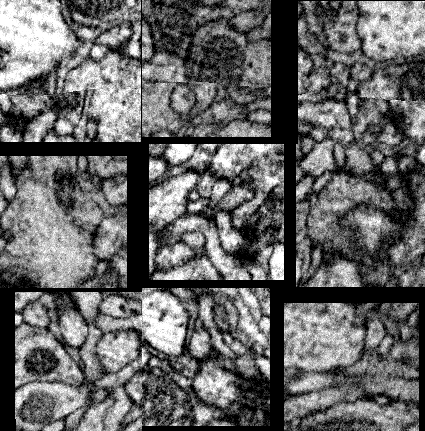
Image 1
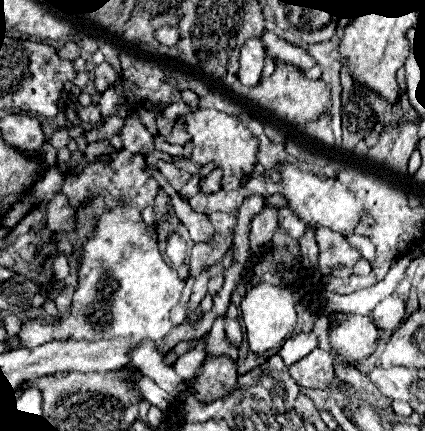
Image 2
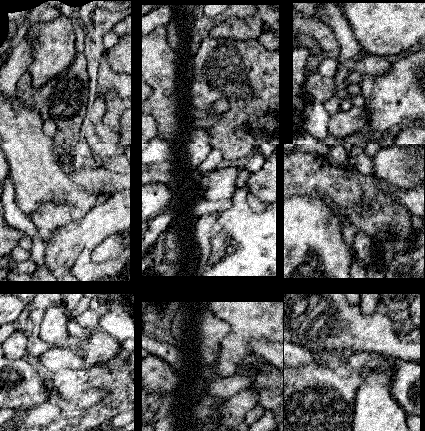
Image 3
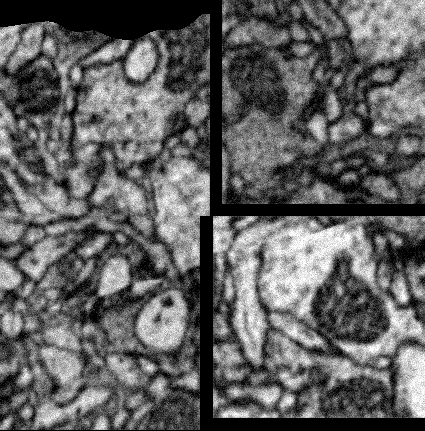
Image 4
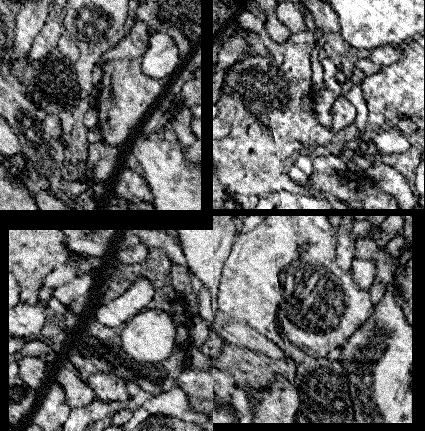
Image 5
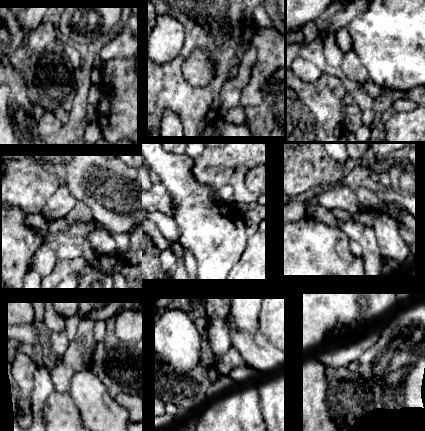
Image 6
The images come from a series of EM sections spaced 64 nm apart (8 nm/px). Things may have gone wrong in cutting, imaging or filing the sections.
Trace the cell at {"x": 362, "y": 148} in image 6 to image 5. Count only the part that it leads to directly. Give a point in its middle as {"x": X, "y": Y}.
{"x": 344, "y": 114}

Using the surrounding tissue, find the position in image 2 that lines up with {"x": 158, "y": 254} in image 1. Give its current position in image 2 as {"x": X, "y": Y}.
{"x": 297, "y": 242}

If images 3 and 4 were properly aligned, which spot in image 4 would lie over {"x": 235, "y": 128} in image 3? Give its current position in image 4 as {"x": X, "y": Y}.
{"x": 254, "y": 131}

